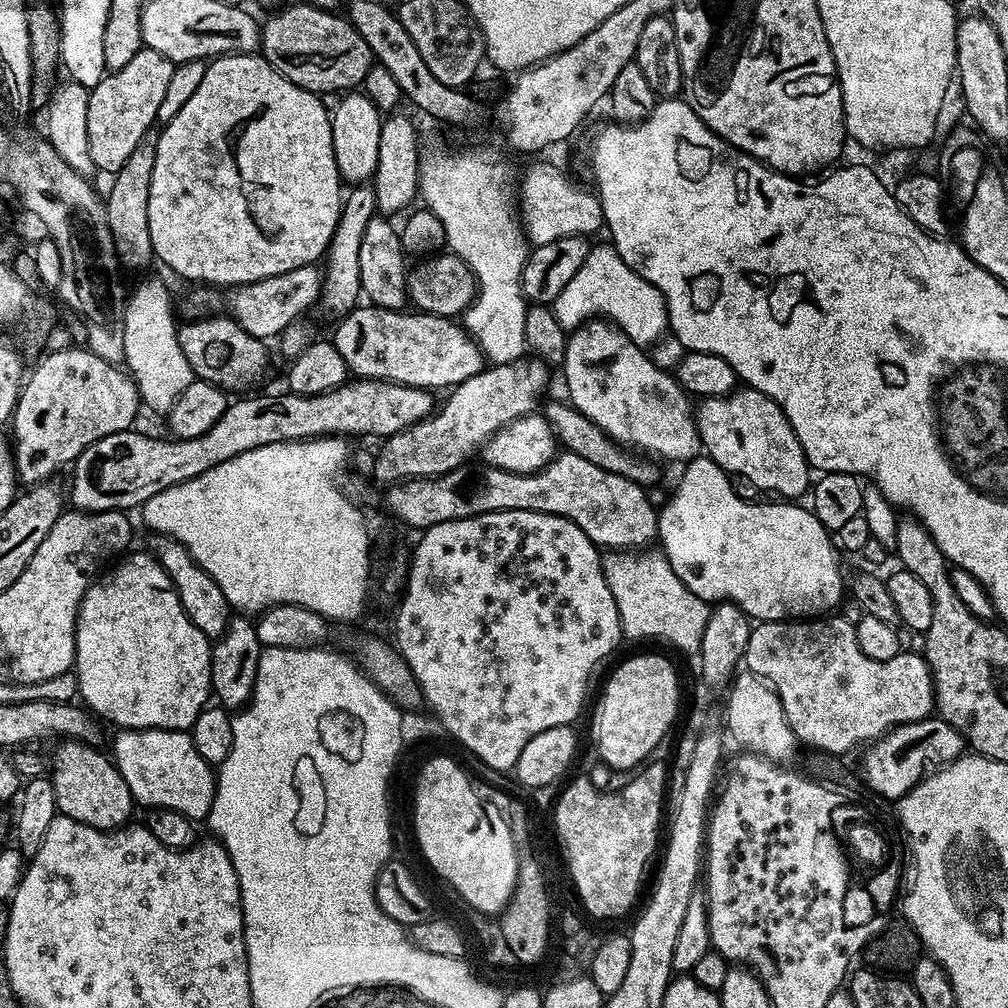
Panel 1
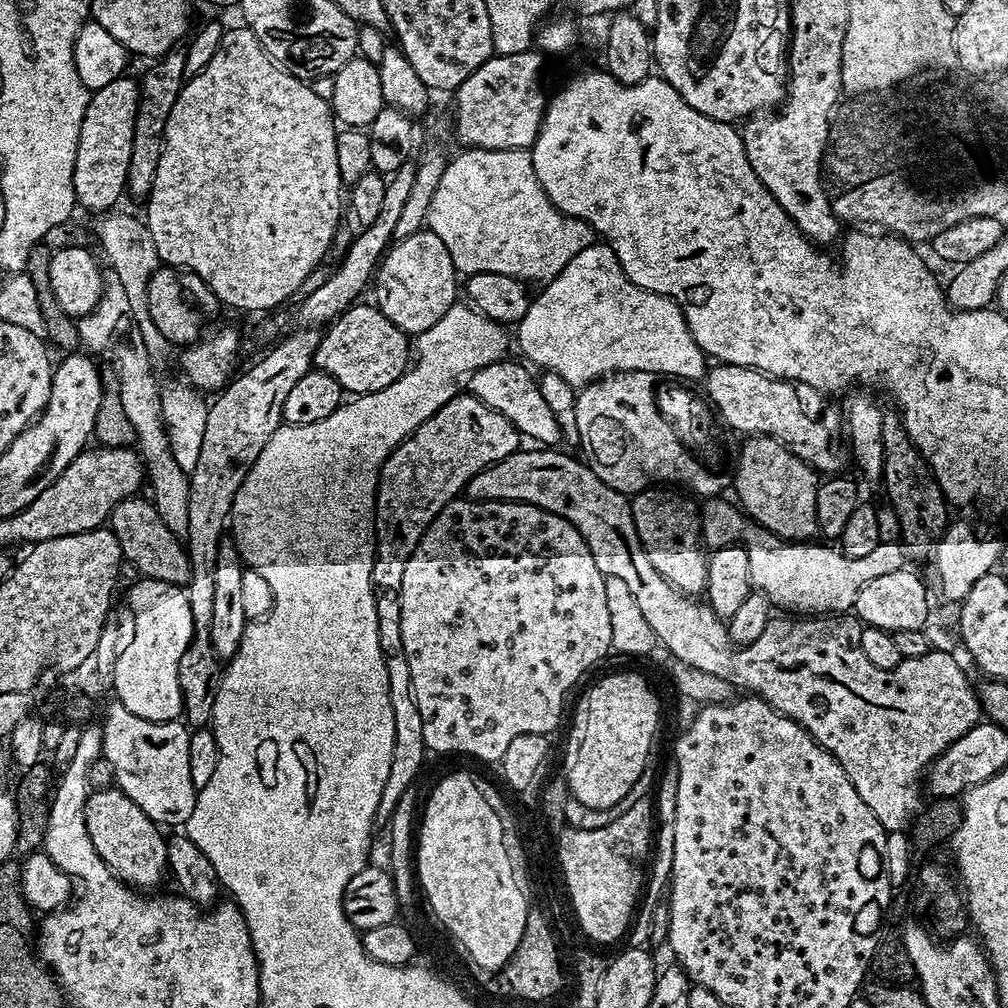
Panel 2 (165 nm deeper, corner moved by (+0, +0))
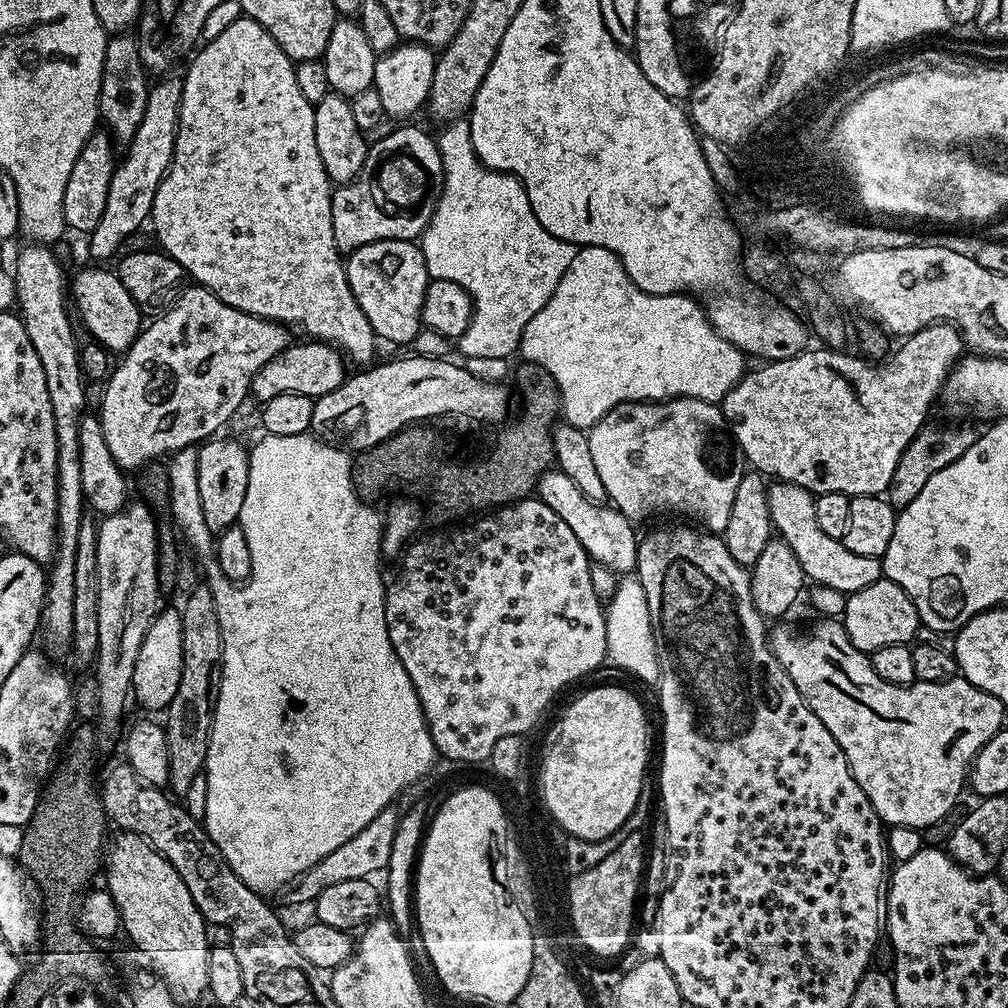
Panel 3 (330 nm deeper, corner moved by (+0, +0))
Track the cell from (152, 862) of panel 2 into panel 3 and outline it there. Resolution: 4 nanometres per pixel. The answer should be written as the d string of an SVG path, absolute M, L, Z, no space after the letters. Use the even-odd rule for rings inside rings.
M120 830L115 834L106 852L106 891L120 912L123 931L128 931L133 946L152 963L151 971L164 981L172 997L181 1005L192 1004L208 990L210 941L204 916L194 906L194 898L190 898L178 870L150 842L133 832Z

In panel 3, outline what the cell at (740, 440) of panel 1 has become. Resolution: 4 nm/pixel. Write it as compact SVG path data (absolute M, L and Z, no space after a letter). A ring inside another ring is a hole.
M783 482L768 484L768 505L772 527L784 540L790 550L794 550L794 558L798 558L798 566L802 566L805 577L813 585L830 586L834 590L851 594L858 590L866 590L874 582L882 578L882 560L879 556L863 556L854 554L843 540L835 540L818 530L818 521L814 515L816 496L807 492L802 486L794 486Z

